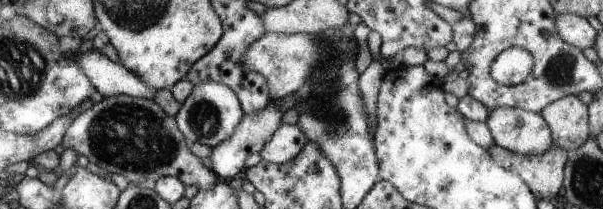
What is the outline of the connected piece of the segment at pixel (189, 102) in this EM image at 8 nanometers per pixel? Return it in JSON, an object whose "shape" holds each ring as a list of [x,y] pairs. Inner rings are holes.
{"shape":[[[204,82],[193,85],[191,93],[175,114],[175,119],[190,145],[198,141],[213,148],[234,135],[244,115],[242,103],[231,87],[218,82]]]}

